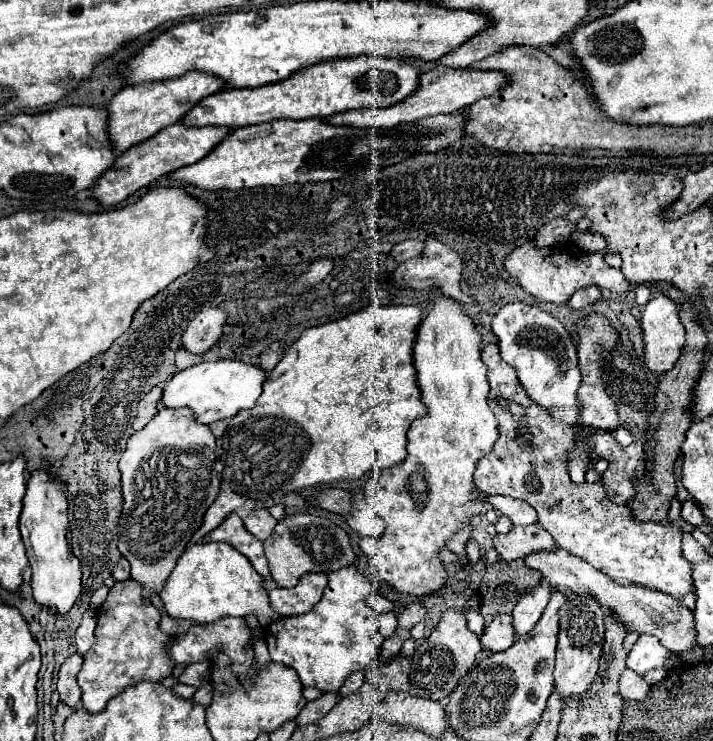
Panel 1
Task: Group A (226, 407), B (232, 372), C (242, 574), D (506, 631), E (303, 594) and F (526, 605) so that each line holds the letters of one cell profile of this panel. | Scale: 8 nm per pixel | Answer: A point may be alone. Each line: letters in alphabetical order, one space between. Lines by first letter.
A B
C
D
E
F

